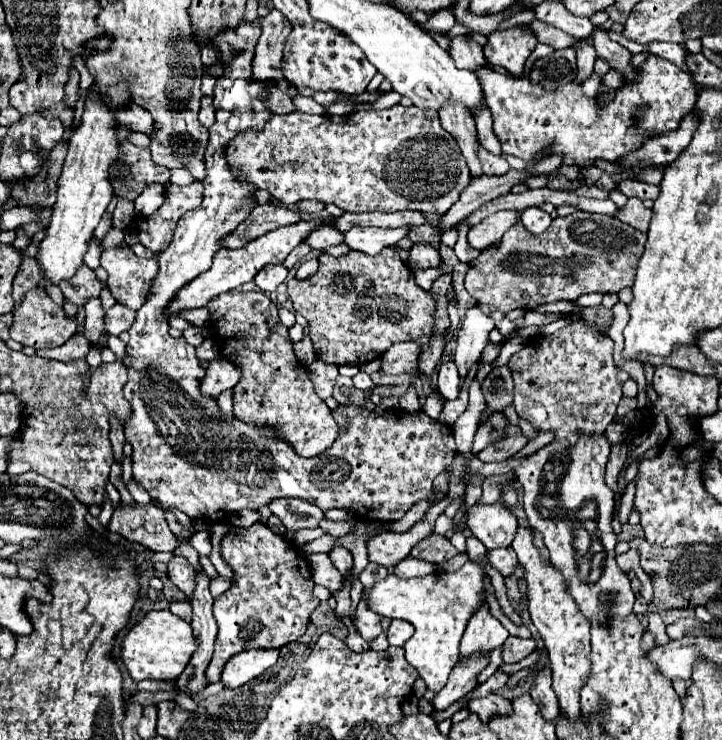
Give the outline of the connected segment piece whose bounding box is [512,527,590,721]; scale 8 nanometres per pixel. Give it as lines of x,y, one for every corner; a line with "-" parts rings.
520,527
518,535
512,541
512,549
518,555
518,561
526,569
526,581
528,581
528,611
532,617
534,627
544,639
544,645
548,649
550,669
554,677
554,693
558,695
560,713
576,721
580,715
580,689
586,683
588,671
590,671
590,623
586,617
578,611
578,605
568,595
564,579
550,563
544,563
532,545
530,529

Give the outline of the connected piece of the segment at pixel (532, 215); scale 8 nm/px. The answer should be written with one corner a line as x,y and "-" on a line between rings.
528,207
528,209
522,211
520,221
522,221
522,225
524,225
530,233
538,235
538,233
542,233
542,231
548,229
552,217
550,217
550,213
542,211
540,207

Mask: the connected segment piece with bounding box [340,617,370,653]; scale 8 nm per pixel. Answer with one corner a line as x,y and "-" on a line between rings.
342,617
340,619
348,629
348,636
346,638
346,644
348,647
356,652
362,653
370,650
369,644
360,636
358,631
354,628
352,619
350,617

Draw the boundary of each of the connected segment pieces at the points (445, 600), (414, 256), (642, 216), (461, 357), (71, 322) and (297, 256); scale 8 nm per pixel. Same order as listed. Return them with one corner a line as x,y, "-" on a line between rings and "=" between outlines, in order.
468,561
462,569
454,573
436,571
418,579
400,579
390,573
386,579
378,581
370,591
370,609
382,617
404,619
414,625
416,633
406,641
404,651
410,665
416,667
420,677
426,681
430,691
440,691
452,667
460,659
460,639
466,629
470,613
474,613
482,603
487,603
486,589
482,583
484,567
=
418,243
410,249
410,263
414,267
420,267
420,269
428,269
428,267
438,267
442,263
440,259
440,251
434,249
432,245
428,243
=
630,197
628,203
624,205
622,213
618,213
616,217
620,221
624,221
624,223
628,223
628,225
632,225
632,227
646,233
651,222
652,210
646,208
638,197
=
478,307
466,311
462,329
458,331
458,347
454,353
454,363
460,371
460,389
468,377
470,367
480,359
484,345
488,343
488,333
494,329
494,323
=
36,287
26,293
22,305
14,311
14,323
10,327
10,337
20,341
22,345
32,345
36,349
60,347
76,333
76,327
78,327
76,319
68,319
64,315
64,309
58,307
48,295
42,295
42,291
38,291
=
308,243
298,245
298,247
296,247
296,249
294,249
294,251
292,251
288,257
286,257
284,265
286,265
288,269
292,269
292,267
294,267
294,265
296,265
296,263
298,263
302,257
306,257
310,251
312,251
312,249
310,249
310,245
308,245

